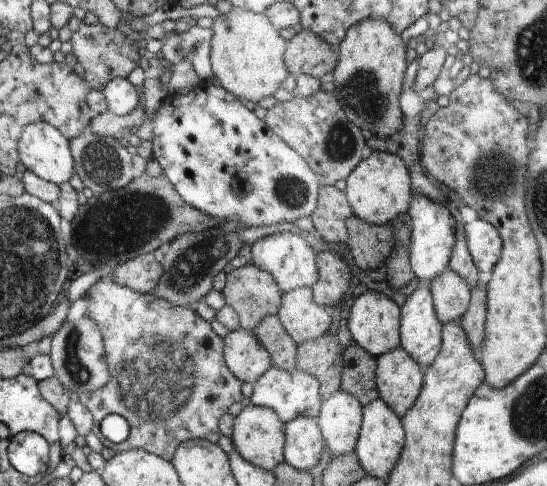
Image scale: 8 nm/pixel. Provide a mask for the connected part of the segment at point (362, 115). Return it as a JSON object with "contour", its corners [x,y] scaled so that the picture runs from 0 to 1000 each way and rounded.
{"contour":[[[669,37],[642,53],[616,103],[618,130],[609,142],[611,193],[631,239],[660,267],[675,267],[686,280],[711,288],[737,255],[731,198],[735,195],[737,150],[746,136],[744,97],[731,70],[704,37]]]}

